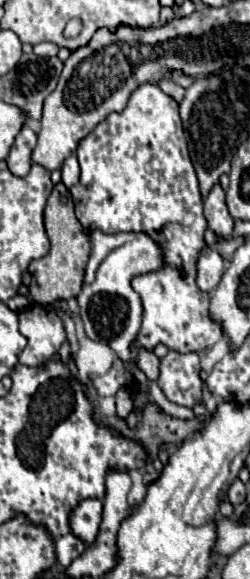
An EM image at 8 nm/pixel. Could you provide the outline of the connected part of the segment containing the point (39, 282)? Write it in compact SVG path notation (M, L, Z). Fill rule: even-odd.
M59 182L45 206L45 230L47 236L51 240L51 250L39 258L33 260L29 264L29 272L33 276L29 292L31 292L31 300L35 304L51 304L55 300L69 300L71 296L77 296L83 284L83 274L85 274L85 266L87 266L87 258L89 258L89 236L85 234L83 226L79 224L79 220L73 214L73 200L69 194L69 188Z

